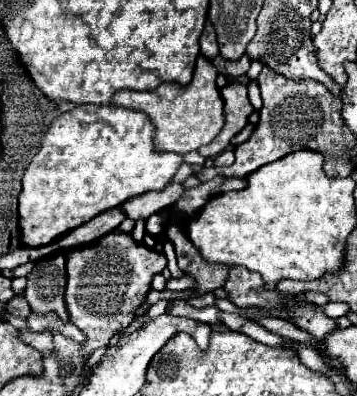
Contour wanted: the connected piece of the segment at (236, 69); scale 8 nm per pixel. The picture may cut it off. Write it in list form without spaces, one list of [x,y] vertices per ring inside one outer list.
[[[245,53],[245,55],[241,55],[241,57],[239,57],[239,59],[235,59],[235,61],[225,61],[227,75],[229,75],[231,79],[245,75],[245,73],[247,73],[247,69],[249,69],[249,65],[251,65],[251,59],[247,59],[247,53]]]

